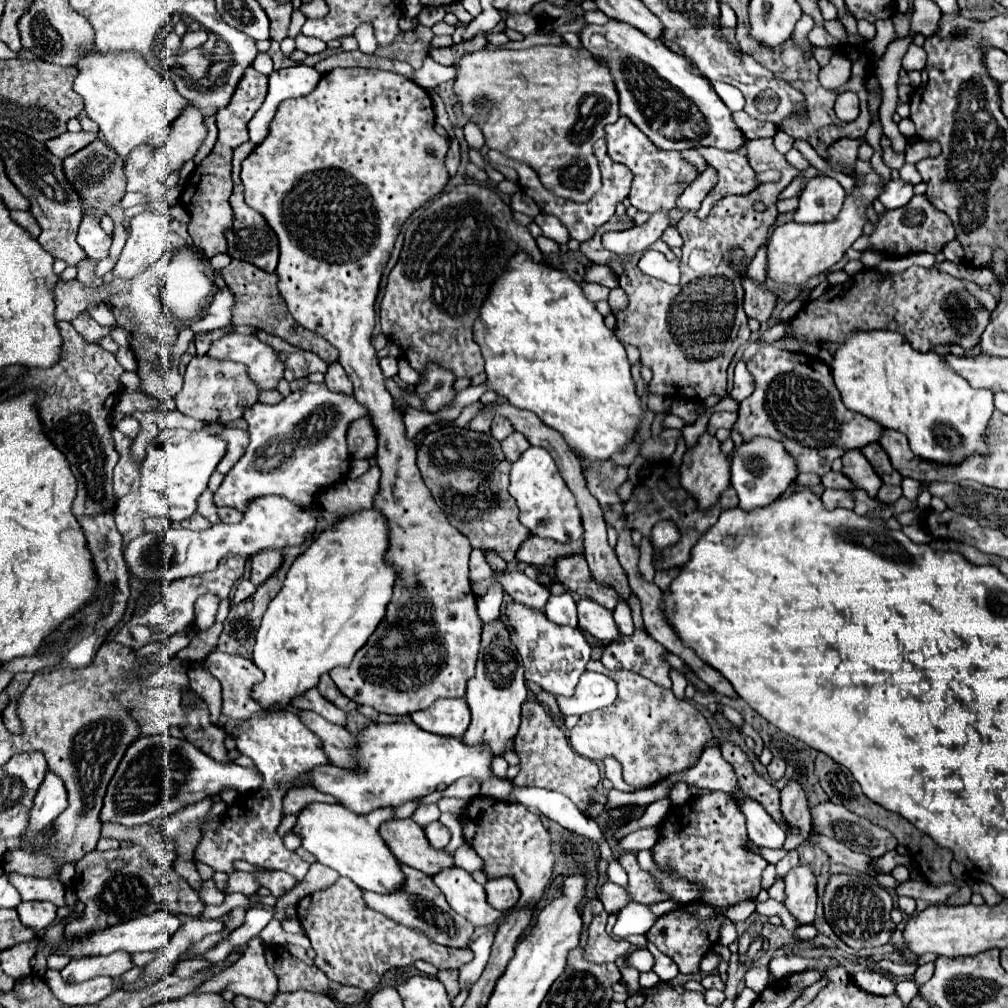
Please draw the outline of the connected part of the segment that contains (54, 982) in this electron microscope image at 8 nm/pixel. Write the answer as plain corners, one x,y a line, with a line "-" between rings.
48,969
45,973
46,982
58,1000
69,1006
85,1006
97,1004
111,992
115,992
113,978
93,978
83,984
65,983
57,970

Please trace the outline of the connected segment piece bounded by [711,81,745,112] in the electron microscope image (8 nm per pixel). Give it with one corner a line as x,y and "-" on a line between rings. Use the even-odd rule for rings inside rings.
720,81
711,82
711,86
713,86
713,90
721,96
721,100
727,104
727,108
729,108
731,112
743,110
745,98
743,98
743,94
741,94
737,88
733,88
733,86
729,86
729,84

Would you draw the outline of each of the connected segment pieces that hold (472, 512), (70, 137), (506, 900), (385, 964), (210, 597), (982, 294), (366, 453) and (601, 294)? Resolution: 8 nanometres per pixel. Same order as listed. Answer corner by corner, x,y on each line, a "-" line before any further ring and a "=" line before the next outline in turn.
459,426
441,428
425,436
417,452
417,466
447,520
469,538
473,548
493,550
505,562
515,558
529,530
519,522
519,508
507,492
511,462
505,460
499,440
=
65,132
65,134
57,136
57,138
47,140
45,146
47,146
47,150
51,154
55,154
61,160
65,160
67,156
73,156
75,152
79,152
81,148
91,144
95,138
97,138
97,134
91,134
91,132
79,132
79,134
=
489,878
485,884
485,892
487,892
487,902
493,908
499,908
501,912
511,910
521,896
515,880
511,878
=
337,878
333,886
305,896
297,906
297,914
317,954
313,960
315,966
321,968
329,980
343,986
355,986
365,992
375,992
389,968
405,968
417,960
425,960
439,970
459,970
473,959
473,952
469,948
459,950
435,944
427,936
375,912
365,904
363,890
351,884
347,878
=
203,594
195,602
195,624
199,624
201,630
207,630
215,622
219,602
221,600
215,594
=
963,279
961,280
964,283
966,290
968,290
970,294
973,294
973,296
975,296
985,306
985,308
989,310
989,312
992,312
996,308
998,301
993,295
988,291
981,289
975,283
=
369,416
359,418
355,420
355,424
351,424
351,428
347,430
347,446
349,446
351,458
355,460
375,456
377,436
375,436
375,428
=
583,282
581,286
583,286
583,292
587,294
587,298
593,300
593,302
603,300
603,298
609,296
609,288
605,288
605,286
599,286
599,284
585,284
585,282

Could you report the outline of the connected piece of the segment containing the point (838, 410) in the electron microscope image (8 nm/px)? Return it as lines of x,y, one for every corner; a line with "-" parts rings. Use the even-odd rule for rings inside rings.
763,346
747,362
747,368
755,376
755,392
741,402
735,428
743,434
743,440
769,436
787,444
791,456
799,460
799,472
815,472
823,476
843,452
879,442
885,428
859,412
845,408
841,394
833,384
829,366
817,356

